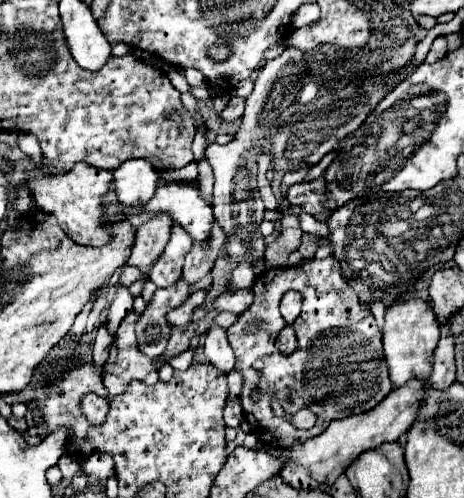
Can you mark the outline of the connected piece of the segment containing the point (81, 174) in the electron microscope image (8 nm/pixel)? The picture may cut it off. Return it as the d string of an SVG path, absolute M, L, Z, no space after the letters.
M78 162L66 174L52 176L36 170L26 176L26 184L30 186L36 206L48 214L54 214L58 224L68 236L72 236L80 244L90 244L90 246L102 246L110 242L110 228L104 226L104 206L102 206L110 182L112 182L112 172L98 170L82 162Z

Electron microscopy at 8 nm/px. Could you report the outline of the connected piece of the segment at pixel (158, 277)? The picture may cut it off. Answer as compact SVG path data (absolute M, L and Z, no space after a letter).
M172 226L170 242L168 242L166 250L162 252L162 256L158 258L158 262L154 264L154 268L150 272L150 280L158 288L172 286L182 274L184 256L190 252L190 248L192 248L190 236L186 236L186 232L182 232L182 228Z

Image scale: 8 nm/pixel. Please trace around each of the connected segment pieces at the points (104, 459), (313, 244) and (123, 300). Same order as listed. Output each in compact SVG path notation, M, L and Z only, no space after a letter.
M94 452L86 462L84 462L84 472L90 480L98 480L104 482L114 474L114 460L110 454L102 454L102 452Z
M304 234L302 244L300 244L300 254L304 256L304 260L311 260L314 258L314 254L318 248L318 238L321 237L312 236L312 234Z
M118 288L118 292L116 292L116 298L114 298L114 302L110 304L110 308L108 308L108 320L106 320L106 328L110 330L110 334L114 336L116 334L116 330L118 330L118 326L120 326L120 322L128 316L132 312L132 296L130 296L130 292L128 292L128 288Z

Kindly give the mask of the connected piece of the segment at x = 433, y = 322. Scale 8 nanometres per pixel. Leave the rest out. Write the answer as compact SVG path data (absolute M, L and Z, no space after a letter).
M422 298L394 302L392 306L386 308L382 336L384 336L384 352L386 352L386 362L388 362L388 370L390 370L394 388L396 386L400 388L402 384L406 384L412 378L426 380L426 376L430 374L432 352L434 352L438 336L440 336L440 324L438 324L430 304Z

